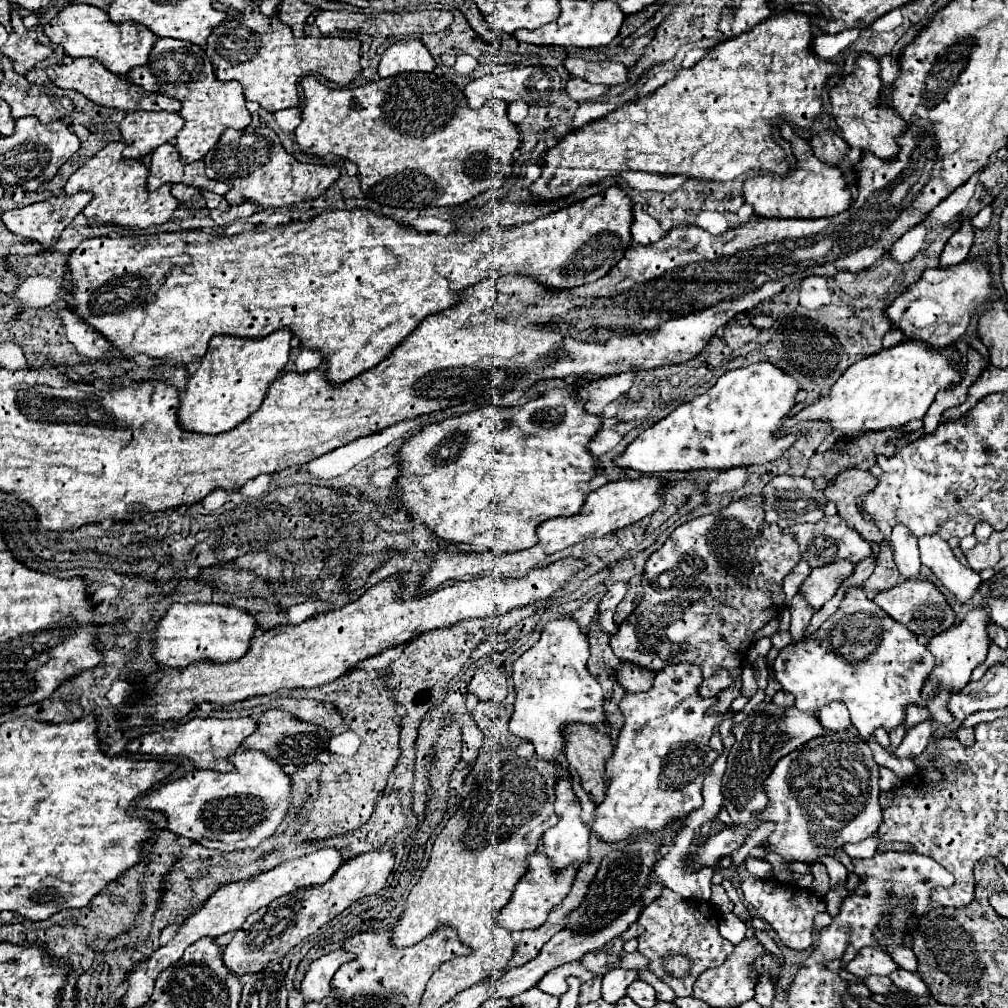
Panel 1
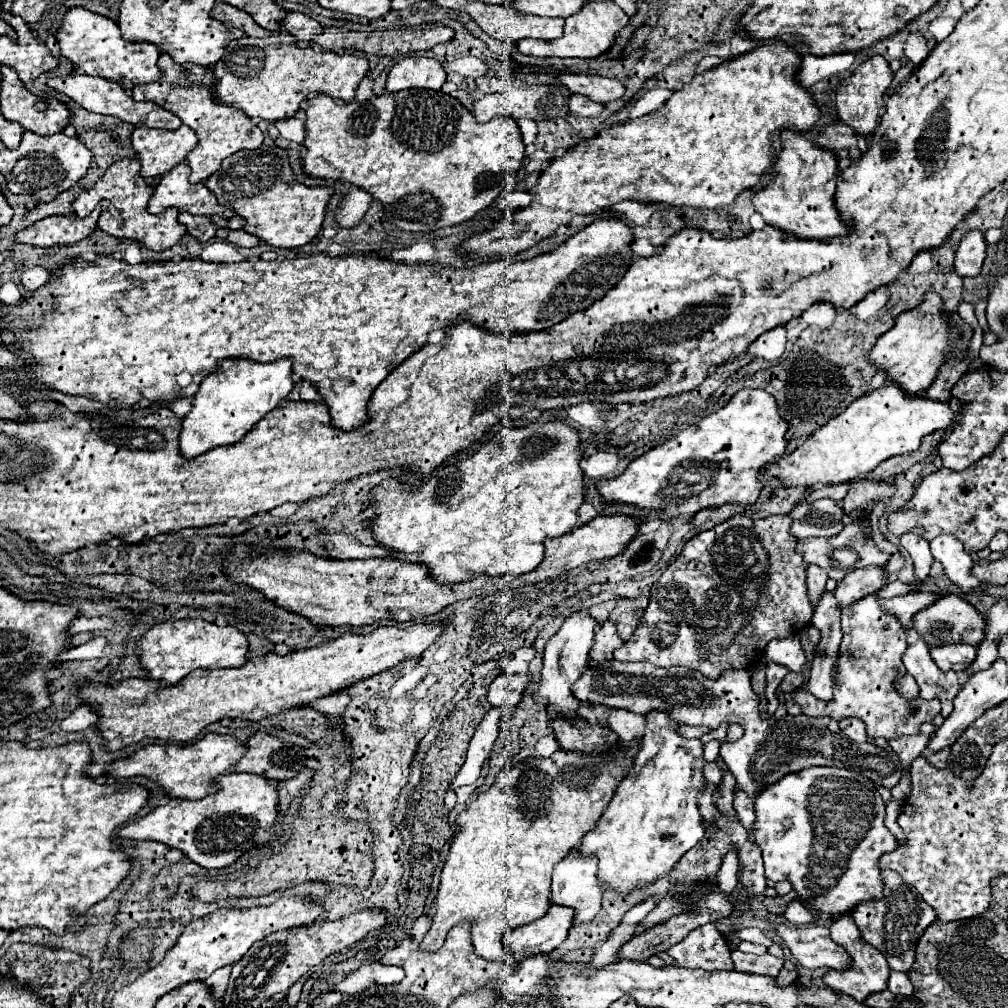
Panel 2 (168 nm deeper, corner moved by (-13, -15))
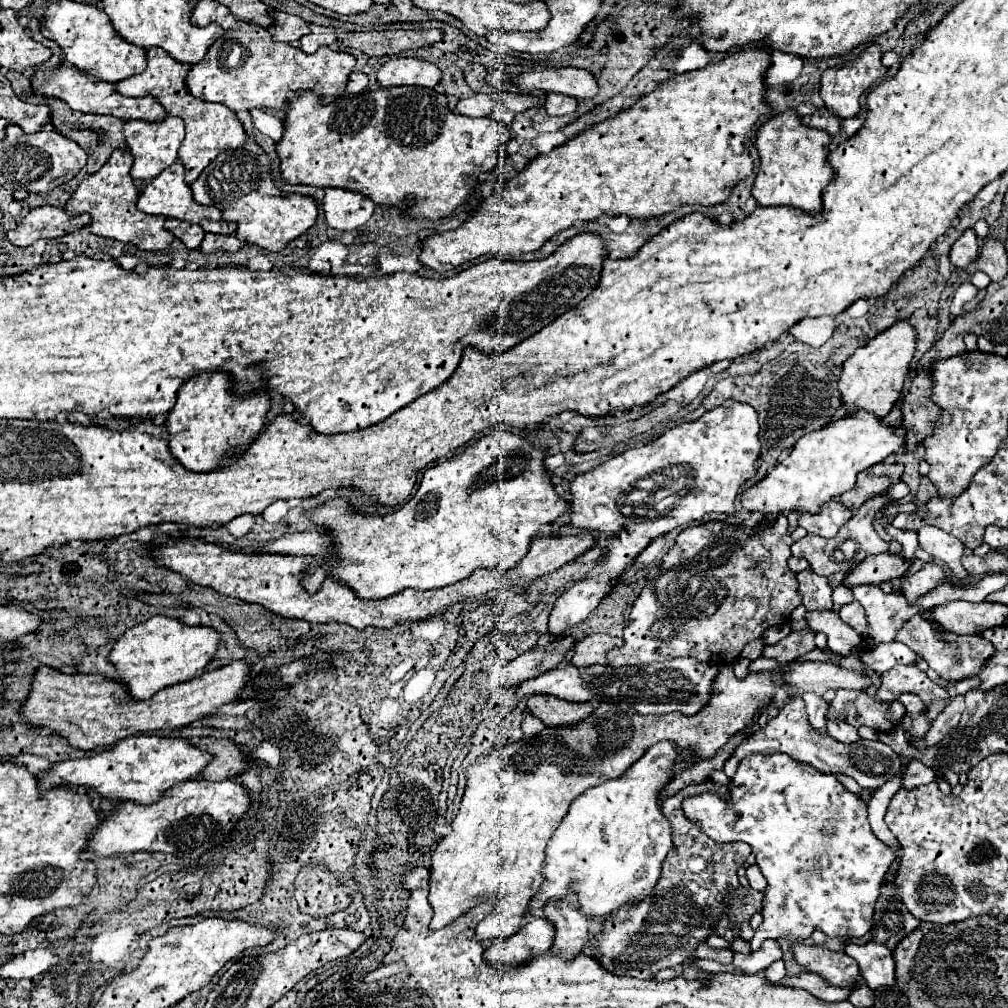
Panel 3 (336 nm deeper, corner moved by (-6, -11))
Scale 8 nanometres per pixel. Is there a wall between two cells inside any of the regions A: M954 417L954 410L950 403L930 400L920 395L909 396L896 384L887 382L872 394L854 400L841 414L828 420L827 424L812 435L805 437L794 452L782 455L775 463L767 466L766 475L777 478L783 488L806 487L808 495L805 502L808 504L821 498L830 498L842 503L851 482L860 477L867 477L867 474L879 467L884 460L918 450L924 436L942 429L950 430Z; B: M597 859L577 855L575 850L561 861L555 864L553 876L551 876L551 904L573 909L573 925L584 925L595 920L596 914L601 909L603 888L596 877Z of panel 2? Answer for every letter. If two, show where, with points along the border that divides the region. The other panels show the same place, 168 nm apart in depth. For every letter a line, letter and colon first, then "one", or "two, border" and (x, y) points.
A: two, border (850, 483), (844, 482), (817, 486), (808, 492)
B: one

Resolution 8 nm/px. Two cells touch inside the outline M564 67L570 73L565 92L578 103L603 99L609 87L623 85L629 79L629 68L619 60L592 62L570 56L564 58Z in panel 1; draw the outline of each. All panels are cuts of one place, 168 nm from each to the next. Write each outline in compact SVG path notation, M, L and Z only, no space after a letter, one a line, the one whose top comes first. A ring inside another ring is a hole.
M564 58L564 67L570 76L581 77L594 84L608 85L608 87L623 85L629 79L629 68L619 60L592 62L589 60Z
M570 76L565 92L572 101L600 100L606 97L608 85L589 83L581 77Z

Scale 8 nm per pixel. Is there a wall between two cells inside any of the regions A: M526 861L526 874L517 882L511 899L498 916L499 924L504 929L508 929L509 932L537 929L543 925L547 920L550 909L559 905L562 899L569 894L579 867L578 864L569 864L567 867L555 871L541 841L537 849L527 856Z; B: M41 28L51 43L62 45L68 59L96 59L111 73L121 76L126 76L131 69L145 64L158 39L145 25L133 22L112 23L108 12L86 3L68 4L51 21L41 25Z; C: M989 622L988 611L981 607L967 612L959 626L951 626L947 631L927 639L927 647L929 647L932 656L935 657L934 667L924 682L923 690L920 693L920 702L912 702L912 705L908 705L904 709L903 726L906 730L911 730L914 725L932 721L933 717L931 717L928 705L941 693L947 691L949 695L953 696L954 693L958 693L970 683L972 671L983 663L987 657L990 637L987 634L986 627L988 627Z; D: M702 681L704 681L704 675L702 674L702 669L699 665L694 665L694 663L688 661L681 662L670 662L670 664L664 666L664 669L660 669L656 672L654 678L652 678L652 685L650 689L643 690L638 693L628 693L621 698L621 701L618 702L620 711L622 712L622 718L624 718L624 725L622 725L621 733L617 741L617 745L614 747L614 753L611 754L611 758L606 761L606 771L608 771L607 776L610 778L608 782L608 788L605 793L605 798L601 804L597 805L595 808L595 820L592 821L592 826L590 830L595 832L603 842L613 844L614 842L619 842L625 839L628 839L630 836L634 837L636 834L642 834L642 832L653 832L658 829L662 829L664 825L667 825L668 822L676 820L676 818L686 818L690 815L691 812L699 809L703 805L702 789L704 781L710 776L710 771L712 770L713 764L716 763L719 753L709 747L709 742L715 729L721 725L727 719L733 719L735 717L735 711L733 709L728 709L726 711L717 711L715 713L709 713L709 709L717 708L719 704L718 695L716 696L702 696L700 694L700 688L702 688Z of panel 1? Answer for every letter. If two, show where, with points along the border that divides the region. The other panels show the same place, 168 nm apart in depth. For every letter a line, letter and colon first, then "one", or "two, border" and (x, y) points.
A: one
B: one
C: one
D: one

